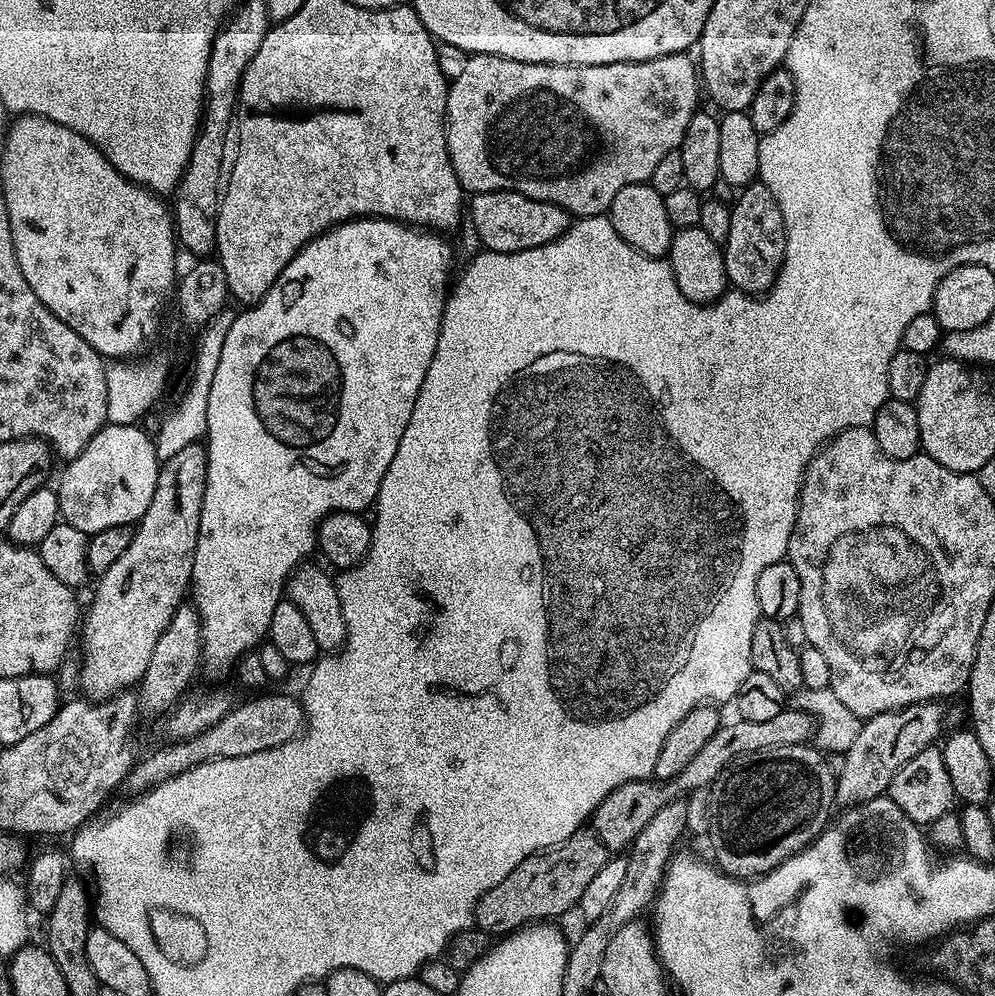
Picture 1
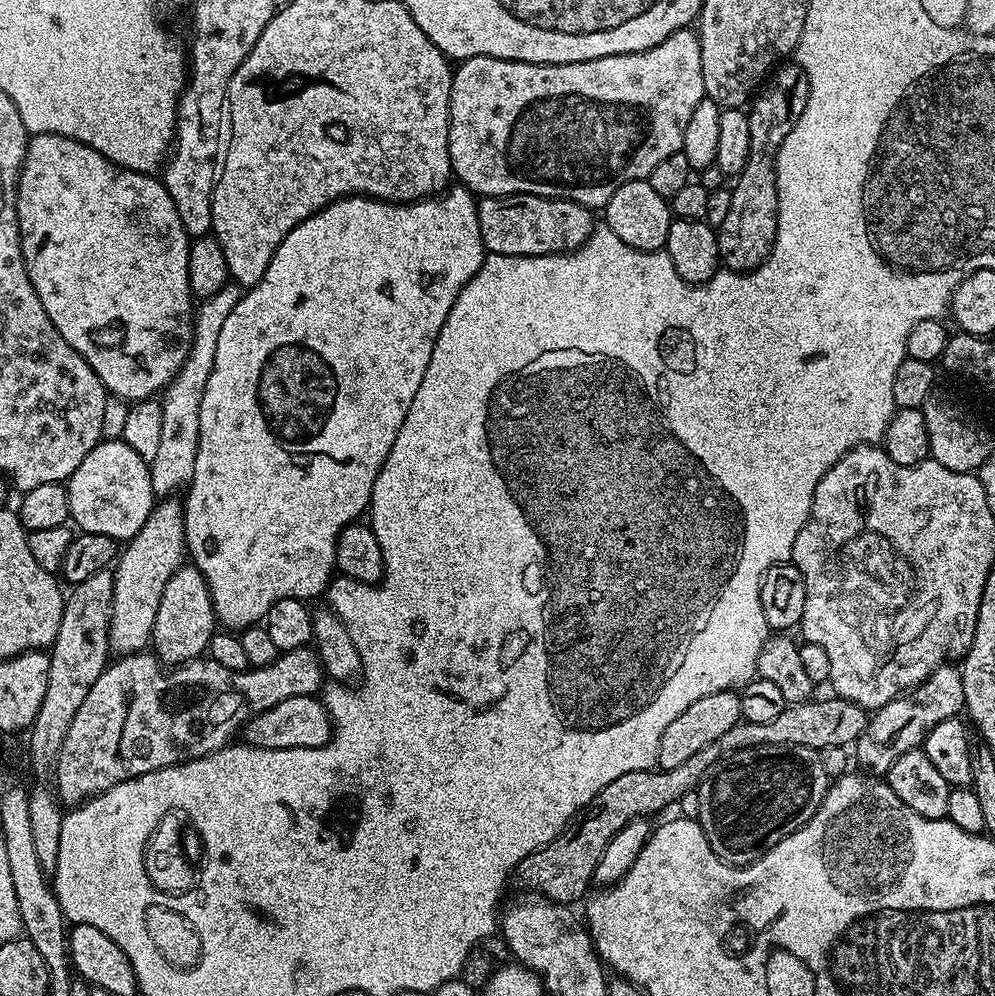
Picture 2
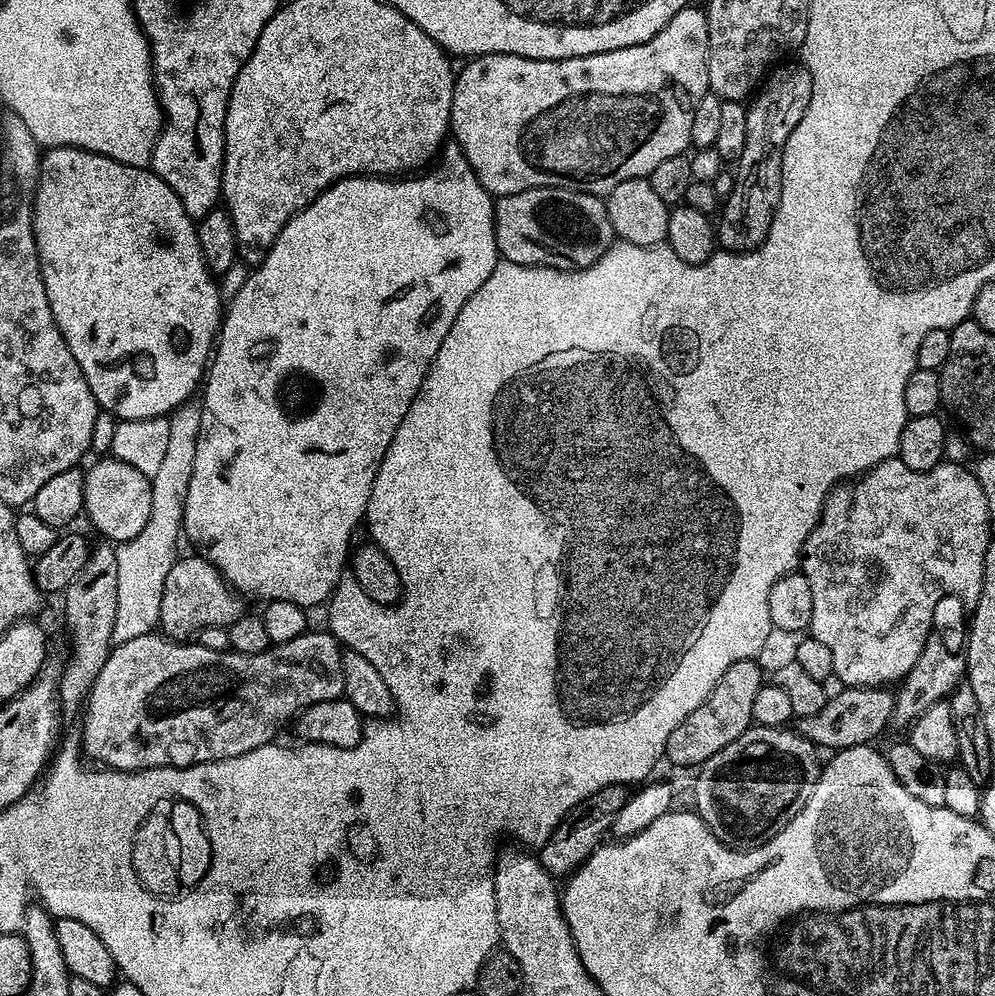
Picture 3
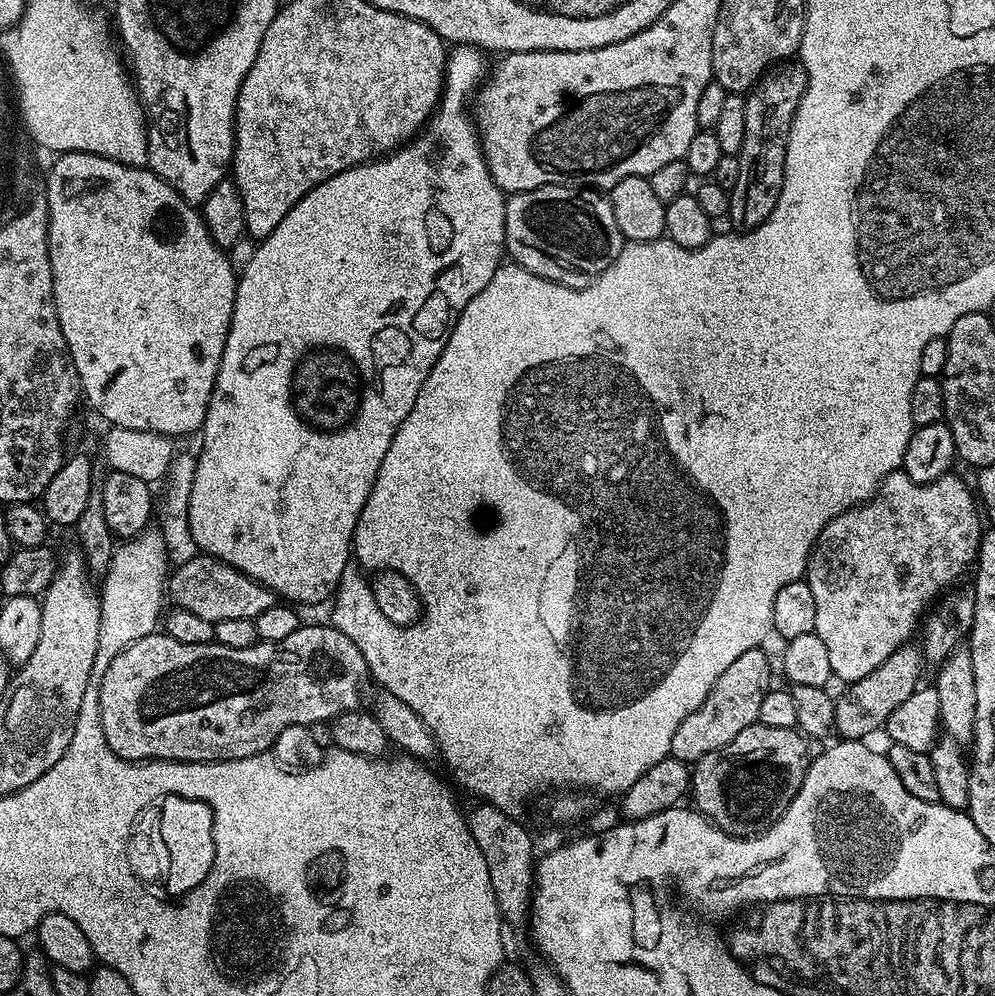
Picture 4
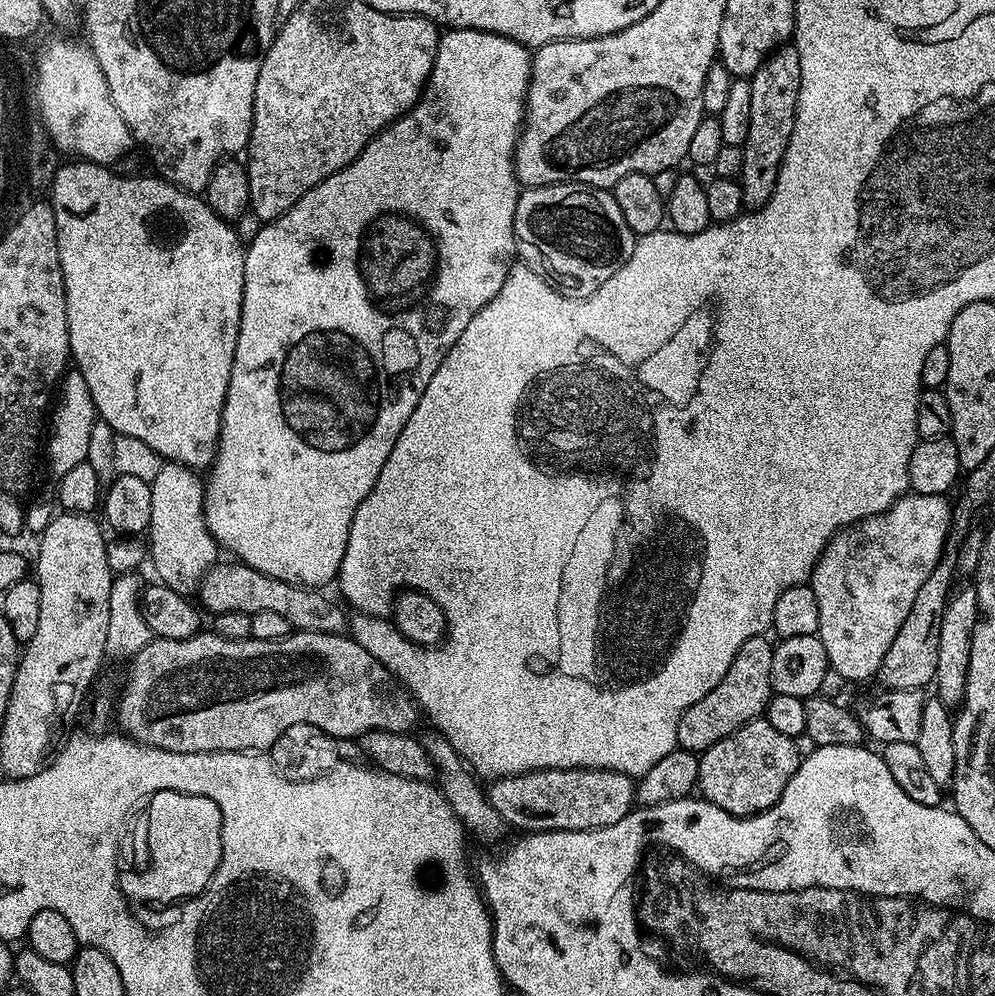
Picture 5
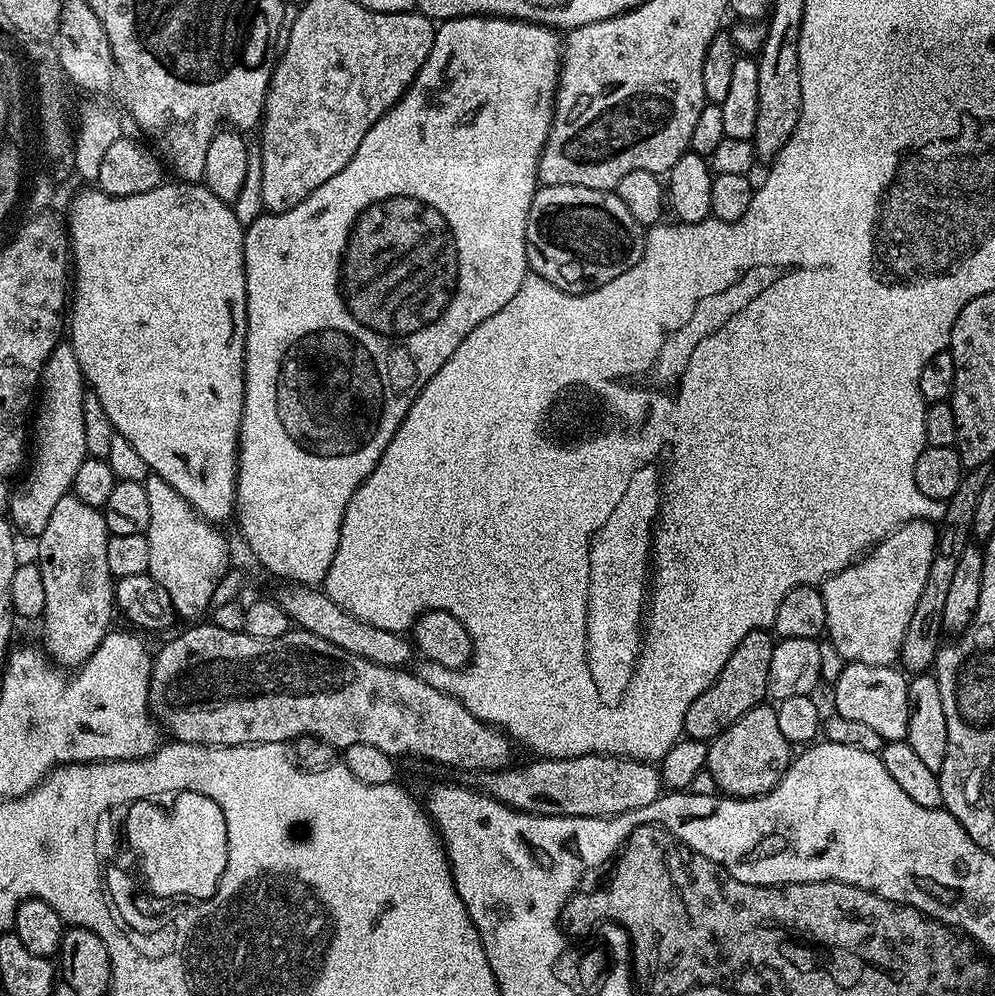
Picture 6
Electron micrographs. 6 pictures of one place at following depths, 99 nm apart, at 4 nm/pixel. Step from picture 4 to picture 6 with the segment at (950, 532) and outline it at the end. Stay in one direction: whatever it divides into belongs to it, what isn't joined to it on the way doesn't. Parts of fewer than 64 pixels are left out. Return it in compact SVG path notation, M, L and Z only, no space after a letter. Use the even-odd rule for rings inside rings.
M912 520L897 532L891 532L855 564L824 581L820 593L826 602L826 636L832 639L832 648L841 656L841 661L889 666L897 663L906 626L910 626L914 606L918 606L918 598L922 598L926 574L930 574L930 562L936 553L937 531L937 525L931 520Z

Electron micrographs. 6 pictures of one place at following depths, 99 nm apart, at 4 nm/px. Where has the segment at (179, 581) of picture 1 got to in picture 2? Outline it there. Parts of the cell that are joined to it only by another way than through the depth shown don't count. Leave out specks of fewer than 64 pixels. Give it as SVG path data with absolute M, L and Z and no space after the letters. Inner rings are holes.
M164 498L153 507L146 518L142 530L134 534L131 540L123 545L118 559L114 564L113 576L113 606L109 622L109 642L111 651L120 656L130 656L133 652L143 652L149 647L154 630L154 618L158 618L158 602L162 602L162 590L166 590L166 582L186 560L186 545L184 542L184 507L176 498Z

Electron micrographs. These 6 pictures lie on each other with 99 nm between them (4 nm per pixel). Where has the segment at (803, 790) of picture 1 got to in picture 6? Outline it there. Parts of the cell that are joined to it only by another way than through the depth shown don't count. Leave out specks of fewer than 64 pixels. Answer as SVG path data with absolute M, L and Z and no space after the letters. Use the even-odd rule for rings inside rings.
M765 702L751 708L738 722L734 722L722 734L708 744L708 759L706 770L713 776L717 789L723 795L733 798L747 798L749 796L765 796L776 783L784 777L784 772L793 761L791 746L786 738L782 738L782 729L778 727L778 714L771 703Z

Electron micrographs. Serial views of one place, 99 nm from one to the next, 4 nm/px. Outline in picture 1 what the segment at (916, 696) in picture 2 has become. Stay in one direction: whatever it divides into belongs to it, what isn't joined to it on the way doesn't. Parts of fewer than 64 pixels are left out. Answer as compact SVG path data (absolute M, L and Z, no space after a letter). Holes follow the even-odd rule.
M927 700L921 704L911 704L905 708L867 717L858 730L858 738L854 738L850 750L843 753L845 758L843 769L840 776L836 777L837 801L841 805L844 803L844 806L855 806L864 804L875 796L885 795L894 774L898 774L898 770L902 770L902 766L906 766L906 762L910 762L910 758L914 758L914 754L918 754L918 750L933 747L941 739L940 731L944 728L944 708L942 705L943 703Z

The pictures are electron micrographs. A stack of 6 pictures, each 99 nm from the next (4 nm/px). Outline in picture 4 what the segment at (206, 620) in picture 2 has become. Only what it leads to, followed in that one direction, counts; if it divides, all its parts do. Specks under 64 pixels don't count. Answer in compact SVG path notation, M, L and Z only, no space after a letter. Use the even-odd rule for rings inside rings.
M197 554L185 564L175 565L174 571L167 577L166 592L169 597L172 595L171 603L175 607L190 610L190 614L198 614L198 618L206 618L215 625L227 619L255 621L258 614L263 614L265 610L270 610L270 606L278 603L276 593L245 572L238 571L218 558L203 554Z

